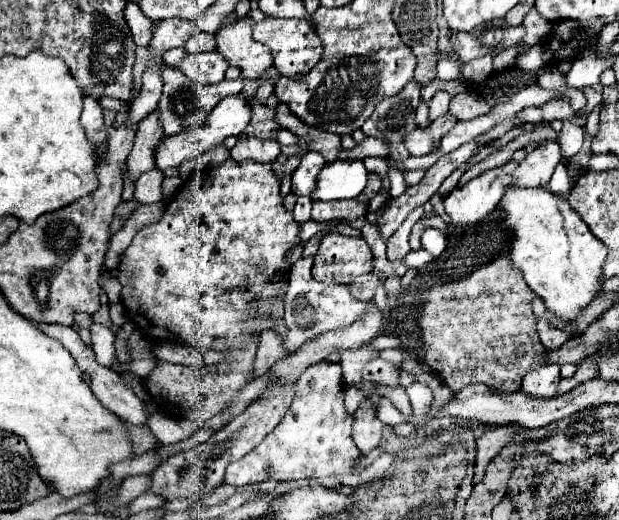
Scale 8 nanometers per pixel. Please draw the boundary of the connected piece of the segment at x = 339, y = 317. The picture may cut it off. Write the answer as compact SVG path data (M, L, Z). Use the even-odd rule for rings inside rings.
M313 258L297 260L291 266L291 272L289 272L289 288L287 288L287 294L285 294L285 318L283 318L285 326L287 326L287 334L283 336L285 350L295 352L301 344L305 344L307 340L311 340L315 336L351 324L371 306L371 304L365 304L365 302L357 302L349 294L347 284L317 282L311 276L311 264L313 264Z

